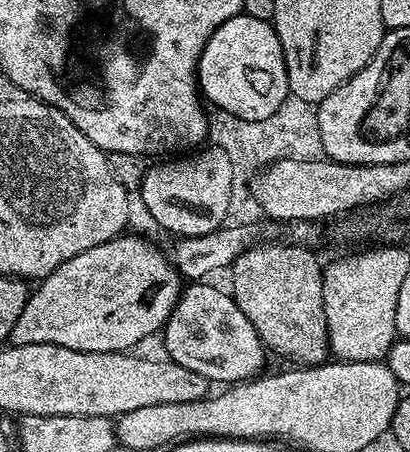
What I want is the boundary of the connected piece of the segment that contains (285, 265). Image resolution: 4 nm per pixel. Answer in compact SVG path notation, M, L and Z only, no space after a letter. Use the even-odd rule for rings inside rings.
M286 239L263 240L259 244L253 244L234 261L234 278L229 285L235 303L255 325L265 348L271 354L274 352L287 357L290 363L301 363L306 367L325 362L331 356L322 286L324 265L323 262L318 262L318 257L312 250L314 249L305 244L291 243Z

